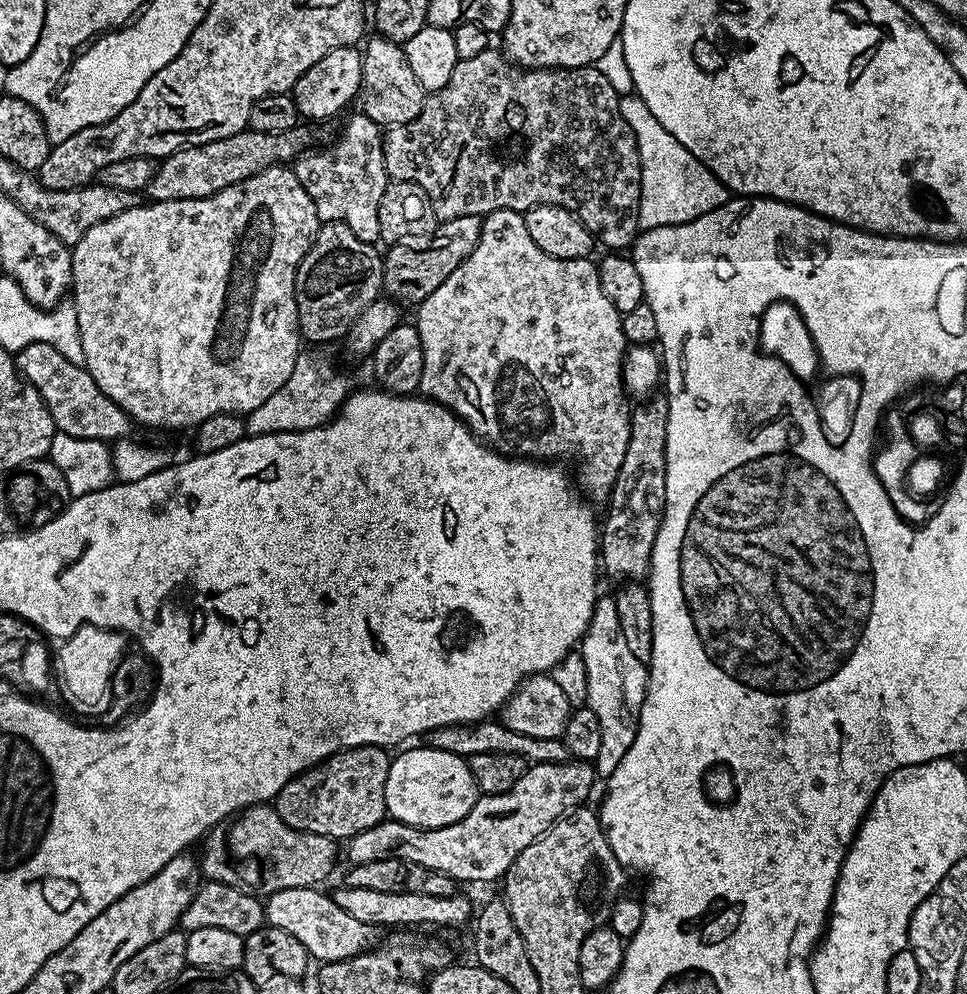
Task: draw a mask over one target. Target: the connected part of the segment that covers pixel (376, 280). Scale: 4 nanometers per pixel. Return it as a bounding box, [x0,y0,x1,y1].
[296,223,384,344]

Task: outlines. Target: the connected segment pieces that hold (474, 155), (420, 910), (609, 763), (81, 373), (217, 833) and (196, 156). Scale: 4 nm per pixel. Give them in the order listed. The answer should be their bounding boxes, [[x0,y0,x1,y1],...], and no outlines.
[[383,47,642,250],[334,886,474,930],[578,595,648,770],[14,342,133,442],[199,804,338,898],[146,127,313,202]]

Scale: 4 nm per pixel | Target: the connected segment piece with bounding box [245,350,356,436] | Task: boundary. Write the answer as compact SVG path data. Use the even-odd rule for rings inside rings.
M303 351L295 360L294 370L286 382L256 410L245 415L245 433L261 436L321 428L335 417L355 386L350 377L335 372L326 357Z

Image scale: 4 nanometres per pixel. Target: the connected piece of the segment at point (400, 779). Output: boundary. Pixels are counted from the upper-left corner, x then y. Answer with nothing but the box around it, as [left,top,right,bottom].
[386,746,478,828]

